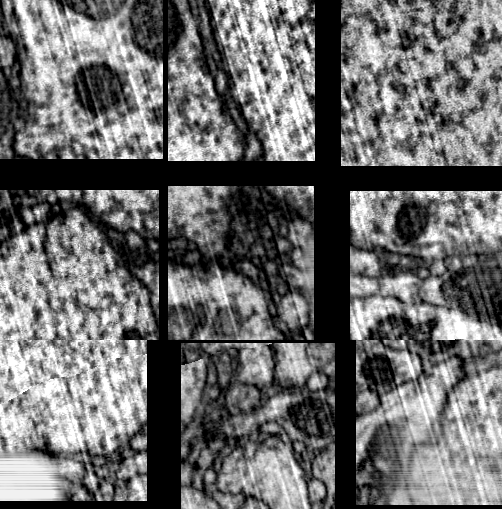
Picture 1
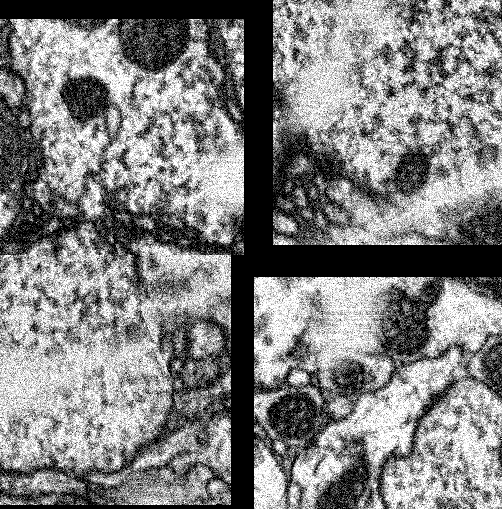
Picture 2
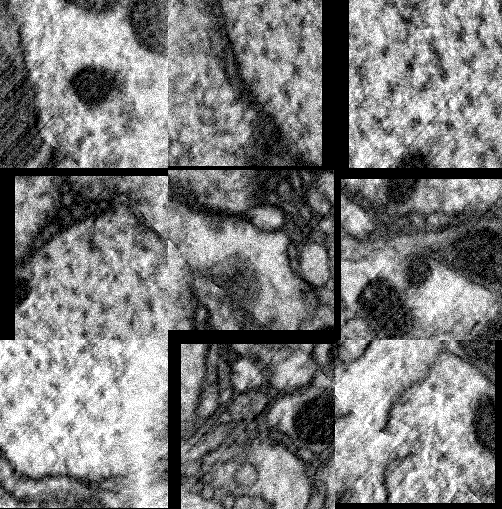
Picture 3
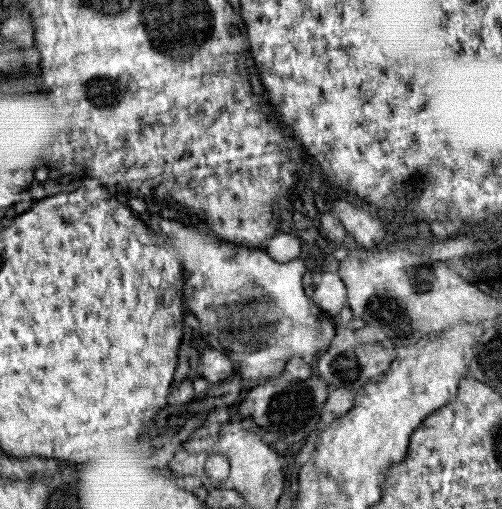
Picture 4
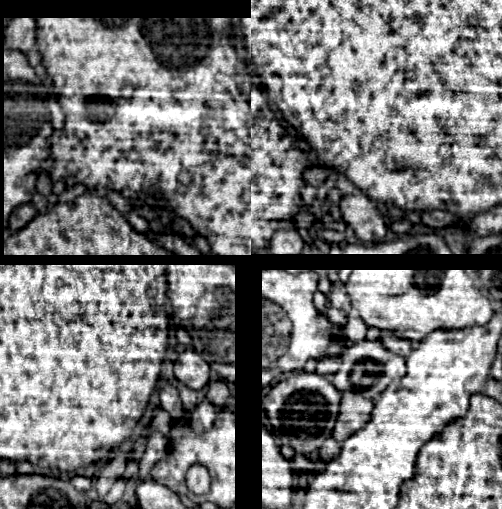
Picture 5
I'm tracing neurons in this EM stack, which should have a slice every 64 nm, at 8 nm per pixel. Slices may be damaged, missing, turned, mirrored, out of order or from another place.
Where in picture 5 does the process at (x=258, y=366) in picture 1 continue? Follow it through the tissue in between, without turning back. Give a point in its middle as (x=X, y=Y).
(x=192, y=369)

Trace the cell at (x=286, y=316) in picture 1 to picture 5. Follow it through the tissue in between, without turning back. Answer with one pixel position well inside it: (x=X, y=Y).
(x=338, y=299)

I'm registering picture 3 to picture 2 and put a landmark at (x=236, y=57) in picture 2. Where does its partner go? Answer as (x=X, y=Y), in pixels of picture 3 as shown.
(x=237, y=29)

